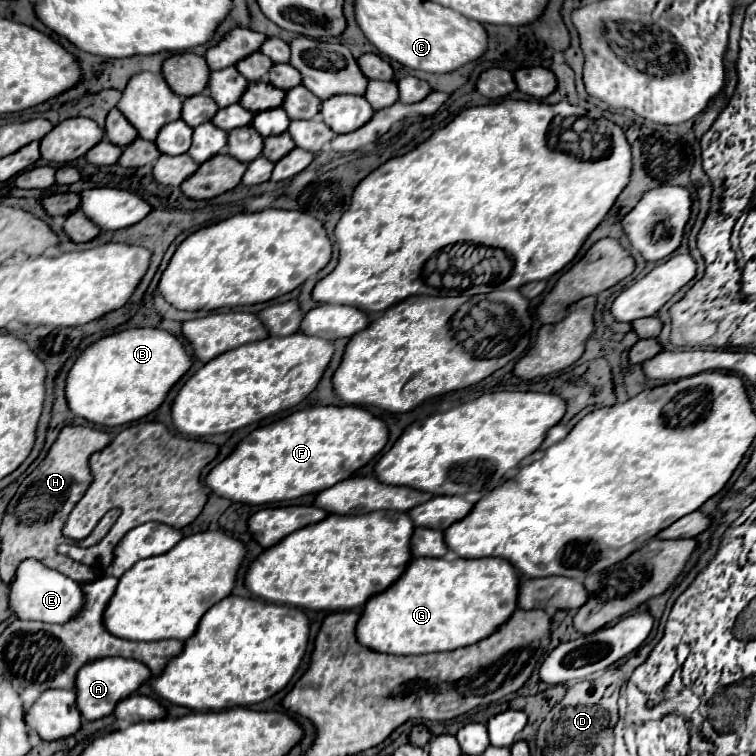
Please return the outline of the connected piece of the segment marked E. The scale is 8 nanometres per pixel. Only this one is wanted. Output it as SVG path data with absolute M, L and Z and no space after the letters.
M24 560L18 566L16 580L10 584L10 608L20 620L38 620L46 624L70 622L70 618L74 618L84 608L84 602L84 592L78 582L46 568L36 560Z

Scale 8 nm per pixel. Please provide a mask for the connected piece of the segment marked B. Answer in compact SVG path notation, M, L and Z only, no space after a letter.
M130 328L100 338L90 348L86 348L84 354L80 354L80 358L76 360L66 378L66 400L76 416L82 416L92 424L122 426L140 420L146 414L160 408L166 394L190 370L190 366L192 366L190 354L186 352L184 344L170 332L160 328Z

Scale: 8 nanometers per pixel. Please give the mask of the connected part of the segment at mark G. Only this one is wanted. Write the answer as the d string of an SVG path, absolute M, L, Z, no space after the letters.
M414 558L396 584L366 602L364 614L356 626L356 636L366 648L396 656L452 652L470 646L472 642L480 642L498 630L498 626L502 626L518 608L518 586L520 576L504 558L456 558L452 562L444 558Z

